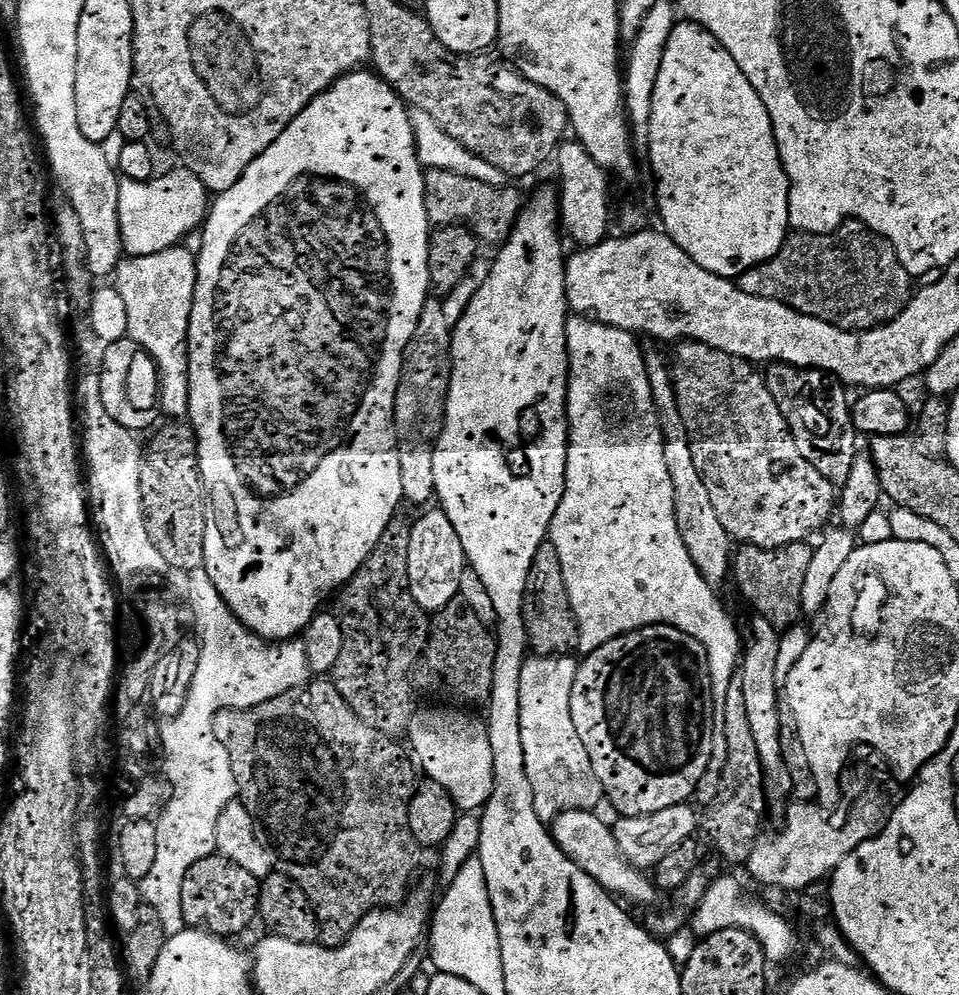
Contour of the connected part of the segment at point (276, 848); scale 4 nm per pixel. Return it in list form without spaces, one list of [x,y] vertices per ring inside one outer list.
[[[313,679],[302,688],[295,688],[286,694],[278,694],[278,698],[270,698],[253,708],[224,708],[212,719],[212,732],[216,736],[216,743],[224,747],[226,754],[230,754],[230,766],[234,766],[239,799],[247,804],[252,815],[256,817],[266,837],[266,843],[274,853],[275,867],[294,882],[298,882],[306,898],[310,898],[310,906],[316,915],[319,943],[328,948],[340,948],[346,942],[346,938],[350,938],[354,926],[358,926],[358,922],[366,918],[366,914],[379,908],[394,908],[404,903],[417,879],[416,871],[420,868],[420,855],[422,855],[421,846],[411,833],[409,821],[410,804],[412,795],[416,792],[418,772],[409,753],[407,751],[404,753],[396,745],[399,743],[393,737],[374,730],[366,722],[362,722],[362,718],[358,718],[354,710],[350,710],[350,706],[342,698],[342,694],[338,694],[336,685],[331,679]]]

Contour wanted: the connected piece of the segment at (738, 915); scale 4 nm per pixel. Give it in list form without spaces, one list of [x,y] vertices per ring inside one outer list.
[[[718,876],[703,896],[702,902],[693,911],[689,921],[689,929],[697,935],[697,939],[704,939],[720,930],[736,928],[744,929],[754,934],[762,943],[763,952],[769,963],[776,964],[788,959],[794,952],[796,940],[791,926],[776,912],[770,910],[760,902],[746,898],[738,879],[732,876]]]

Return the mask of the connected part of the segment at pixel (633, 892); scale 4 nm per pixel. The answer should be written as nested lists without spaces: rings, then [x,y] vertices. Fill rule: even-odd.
[[[570,810],[563,812],[557,820],[551,821],[550,831],[556,839],[556,844],[576,865],[594,882],[601,884],[604,889],[617,898],[625,896],[636,904],[652,904],[658,897],[658,889],[651,879],[648,880],[641,869],[633,866],[624,857],[622,850],[616,841],[616,833],[611,827],[608,828],[596,817],[595,811]]]

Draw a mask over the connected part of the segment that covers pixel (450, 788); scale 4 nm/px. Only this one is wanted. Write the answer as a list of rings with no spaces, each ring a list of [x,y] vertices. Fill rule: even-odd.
[[[448,706],[452,708],[424,708],[415,713],[412,717],[411,724],[408,725],[408,730],[406,733],[407,739],[412,739],[412,748],[411,751],[414,753],[416,751],[415,759],[418,761],[420,759],[419,767],[422,769],[424,767],[423,775],[427,777],[427,779],[433,780],[434,782],[438,782],[438,786],[442,786],[447,790],[450,794],[450,798],[454,798],[454,802],[456,803],[457,809],[463,810],[465,813],[472,814],[475,813],[477,810],[483,809],[484,805],[487,804],[488,799],[490,798],[490,794],[494,790],[494,754],[490,751],[490,738],[488,737],[488,725],[485,723],[483,719],[480,720],[476,716],[471,716],[471,711],[468,710],[461,710],[459,707],[456,706]]]

